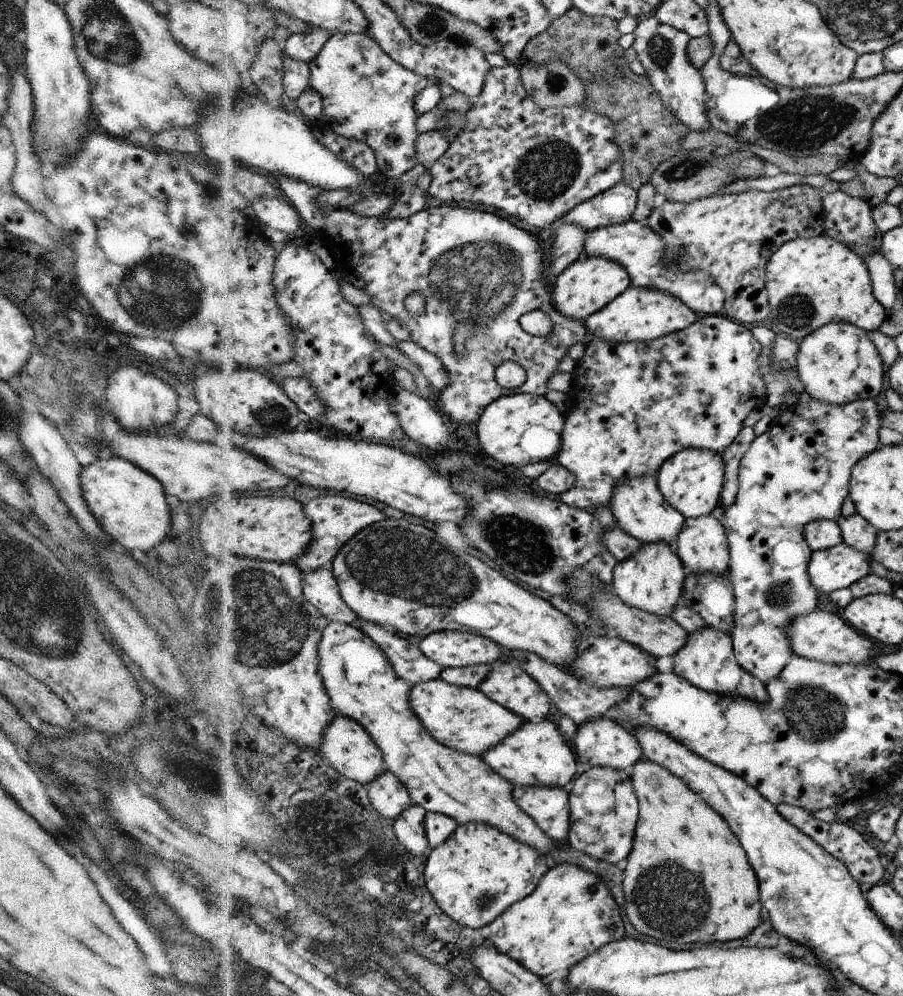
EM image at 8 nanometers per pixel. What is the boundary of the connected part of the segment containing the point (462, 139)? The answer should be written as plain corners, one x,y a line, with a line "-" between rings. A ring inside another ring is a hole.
509,64
502,68
494,68
492,72
486,74
485,87
478,96
473,100
470,110
466,114
466,126
460,132
460,136
456,138
445,155
436,160
431,166
432,186
428,190
426,200
430,203
434,200
440,202
440,205
463,205
465,203
472,206
480,206
474,204
482,204
486,208
498,210
502,212
500,216
506,218
518,218
522,224
534,226
534,228
546,228
557,224
560,218
564,218
572,208
578,207
578,204
593,199
594,196
601,195
602,192
609,191
610,188
617,186
623,181
622,162
620,162
619,144
616,141
616,132
614,132
614,122
608,116
596,114
588,107
551,107
542,108
538,106
530,96
527,95
522,84
519,67
514,64

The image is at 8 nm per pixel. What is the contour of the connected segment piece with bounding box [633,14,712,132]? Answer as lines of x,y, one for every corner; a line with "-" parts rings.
654,14
640,18
633,34
633,48
640,64
644,66
643,75
648,77
650,84
656,88
663,105
672,110
682,124
694,128
694,131
704,132
712,127
706,111
705,81
701,72
690,64
689,54
686,52
690,36
663,24

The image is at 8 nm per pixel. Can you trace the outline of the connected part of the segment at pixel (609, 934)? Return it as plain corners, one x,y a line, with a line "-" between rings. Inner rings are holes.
560,863
550,868
532,895
514,903
489,924
490,944
502,954
513,958
540,978
552,972
568,972
610,943
622,940
624,925
616,906
616,898
603,880
588,869
575,864

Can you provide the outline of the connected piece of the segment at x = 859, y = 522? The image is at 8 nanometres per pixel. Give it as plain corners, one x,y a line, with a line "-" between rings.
857,513
848,518
840,517
837,522
841,526
843,543
872,557
872,552
877,546
876,528

